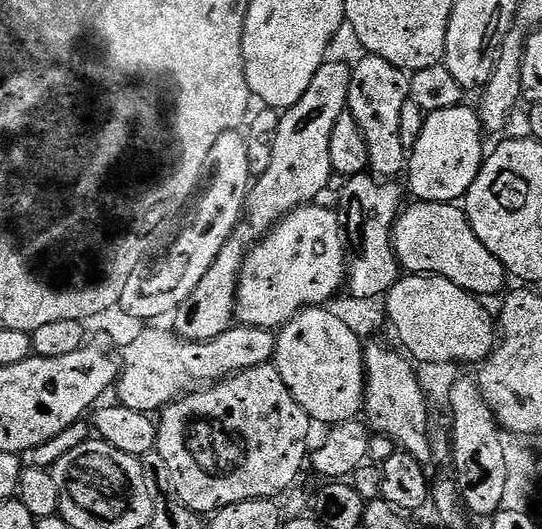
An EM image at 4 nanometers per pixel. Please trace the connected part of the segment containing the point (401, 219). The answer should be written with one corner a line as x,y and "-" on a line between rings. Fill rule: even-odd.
457,203
411,205
403,207
394,223
394,253
403,273
439,276
479,298
494,296
505,286
506,267
476,238
476,230

